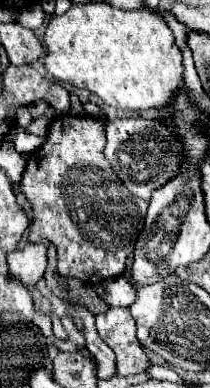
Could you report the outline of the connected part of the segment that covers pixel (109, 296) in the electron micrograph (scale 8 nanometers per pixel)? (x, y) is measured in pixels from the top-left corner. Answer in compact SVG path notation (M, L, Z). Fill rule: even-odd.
M116 277L116 279L108 279L104 281L104 295L102 301L108 307L128 307L134 299L134 291L132 285L126 283L124 277Z

